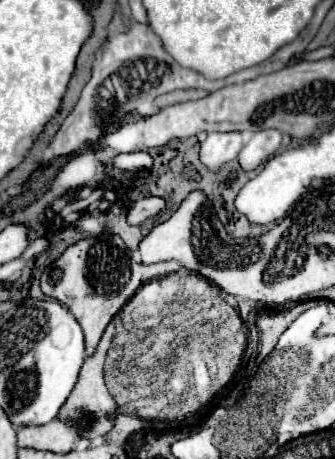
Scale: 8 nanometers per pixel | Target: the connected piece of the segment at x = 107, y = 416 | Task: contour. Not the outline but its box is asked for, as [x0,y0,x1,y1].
[59,324,117,440]

